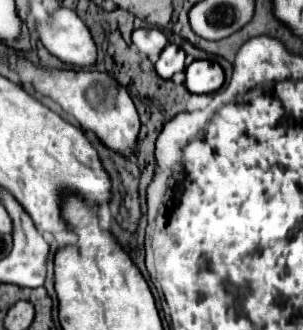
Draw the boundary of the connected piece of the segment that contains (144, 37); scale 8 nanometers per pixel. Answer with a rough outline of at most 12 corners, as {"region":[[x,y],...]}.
{"region":[[138,28],[132,44],[146,56],[158,56],[168,38],[158,28]]}

